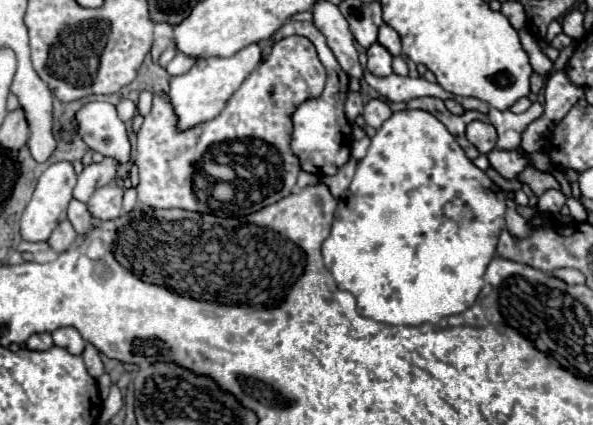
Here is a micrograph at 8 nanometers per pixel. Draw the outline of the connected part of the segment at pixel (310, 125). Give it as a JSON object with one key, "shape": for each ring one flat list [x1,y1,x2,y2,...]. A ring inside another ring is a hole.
{"shape":[[289,20,285,22,277,34,267,40,263,44,263,60,267,58,269,54,269,48,277,42,277,40,283,40,287,36,293,36,293,34,299,34,299,36,305,36,309,40,313,40,315,48,317,48,317,54,319,54,319,60,323,62,323,66,327,68,327,82,325,82,325,88,323,92,317,96,317,98,309,98,305,102,301,102,293,116,291,116,291,122,293,122,293,132,291,132,291,150,293,154,299,158,299,164,301,164,301,170,305,172,311,172,311,174,317,174,317,176,333,176,347,160,349,160,349,152,351,152,351,142,353,142,353,126,347,122,345,118,345,98,347,98,347,92,349,92,349,76,341,70,339,62,335,60,331,48,327,46,327,40,325,36,311,24,311,22,295,22,295,20]]}

